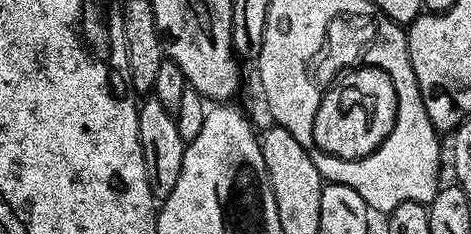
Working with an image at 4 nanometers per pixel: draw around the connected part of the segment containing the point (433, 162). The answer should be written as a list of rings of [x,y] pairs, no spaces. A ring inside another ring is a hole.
[[[407,36],[402,39],[402,49],[388,45],[388,65],[384,71],[390,75],[392,87],[397,92],[397,119],[393,130],[385,139],[385,143],[388,144],[388,214],[390,214],[394,211],[394,207],[398,207],[398,203],[422,203],[427,206],[431,204],[442,186],[442,180],[440,180],[440,141],[442,141],[442,137],[436,132],[426,115],[426,107],[422,103],[422,91],[418,91],[414,67],[410,63]]]

